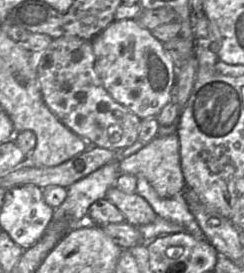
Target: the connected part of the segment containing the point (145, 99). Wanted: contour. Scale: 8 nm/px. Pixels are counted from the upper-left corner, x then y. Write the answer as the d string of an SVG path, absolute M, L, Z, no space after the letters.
M136 19L114 20L92 39L95 71L110 96L141 120L157 117L172 98L176 67L164 43Z

